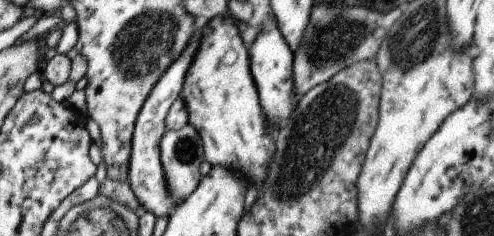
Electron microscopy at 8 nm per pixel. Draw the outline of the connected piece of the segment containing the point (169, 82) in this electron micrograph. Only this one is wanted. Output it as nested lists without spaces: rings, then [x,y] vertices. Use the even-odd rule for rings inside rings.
[[[201,20],[198,22],[196,34],[187,45],[187,48],[182,52],[182,55],[168,67],[163,73],[163,76],[159,79],[159,82],[151,89],[150,95],[139,111],[133,138],[131,139],[132,149],[127,182],[136,194],[142,208],[145,211],[151,212],[151,214],[154,214],[157,218],[159,216],[166,216],[169,218],[179,204],[172,199],[167,188],[166,176],[160,159],[160,142],[163,133],[166,131],[166,118],[170,106],[174,103],[174,100],[180,96],[186,74],[188,73],[188,68],[197,52],[200,36],[204,31],[204,25],[206,25],[206,21]]]

